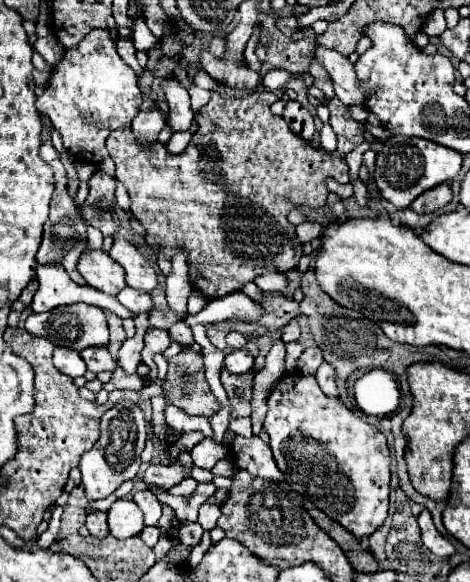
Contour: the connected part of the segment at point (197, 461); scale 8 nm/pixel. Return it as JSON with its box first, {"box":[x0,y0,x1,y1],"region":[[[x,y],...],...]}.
{"box":[190,438,228,470],"region":[[[204,438],[190,452],[190,456],[194,460],[194,466],[204,468],[204,470],[212,470],[218,460],[226,458],[226,454],[228,454],[228,448],[222,442],[212,440],[212,438]]]}

